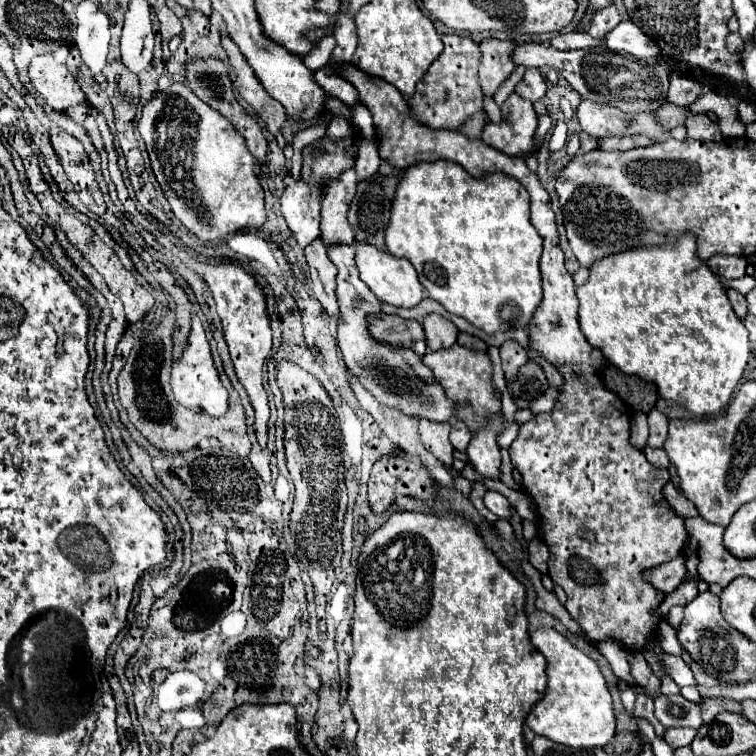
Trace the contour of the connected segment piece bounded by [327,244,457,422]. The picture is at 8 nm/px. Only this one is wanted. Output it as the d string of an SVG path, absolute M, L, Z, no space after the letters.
M327 248L331 262L337 266L337 302L339 302L339 324L337 324L337 346L343 354L343 360L357 376L357 380L369 390L369 394L389 408L397 408L407 416L427 418L431 422L439 422L439 414L455 414L457 404L447 398L441 384L437 384L433 372L421 362L409 348L395 348L375 340L369 332L369 324L365 322L369 316L381 314L381 300L373 296L373 292L359 280L359 272L355 266L355 248Z

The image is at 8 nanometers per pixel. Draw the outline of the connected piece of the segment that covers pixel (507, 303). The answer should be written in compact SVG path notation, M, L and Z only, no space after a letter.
M437 160L437 162L415 162L413 166L405 168L399 184L397 184L397 192L391 204L391 220L389 220L389 228L385 230L385 246L393 256L403 256L407 258L413 268L419 274L419 282L425 286L427 294L437 300L439 304L443 304L451 314L461 316L465 320L469 320L473 326L485 330L487 334L499 332L499 330L511 330L511 328L525 328L535 312L535 308L541 302L541 274L539 274L539 258L541 258L541 250L543 250L543 238L539 236L539 232L533 228L533 224L529 222L529 194L527 190L513 180L507 174L495 172L483 178L473 178L471 174L465 174L463 166L459 166L457 162L449 162L449 160Z

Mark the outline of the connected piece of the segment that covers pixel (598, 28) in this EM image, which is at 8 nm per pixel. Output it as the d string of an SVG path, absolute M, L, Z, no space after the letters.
M613 4L613 6L605 6L601 10L597 10L593 14L593 20L591 20L591 26L589 26L589 34L595 36L595 38L605 38L617 24L621 22L621 12L619 8Z

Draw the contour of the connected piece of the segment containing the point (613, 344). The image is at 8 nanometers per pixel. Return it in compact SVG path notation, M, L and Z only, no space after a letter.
M689 232L681 234L675 244L633 248L633 250L625 250L625 252L619 252L619 254L613 254L613 256L605 256L605 258L593 262L591 268L589 268L589 280L583 286L577 286L577 298L579 298L579 324L581 324L581 332L585 334L589 344L593 344L595 348L601 348L605 358L611 364L615 364L621 372L637 374L641 380L657 384L661 398L667 398L667 400L673 400L673 402L681 404L683 408L687 408L695 416L717 414L729 402L735 386L739 384L739 380L743 376L747 360L751 356L749 332L745 330L743 322L735 316L735 312L733 312L733 308L731 308L731 304L727 300L725 288L719 282L719 278L709 270L709 266L703 260L699 260L699 256L697 256L697 240L695 240L693 234L689 234Z

